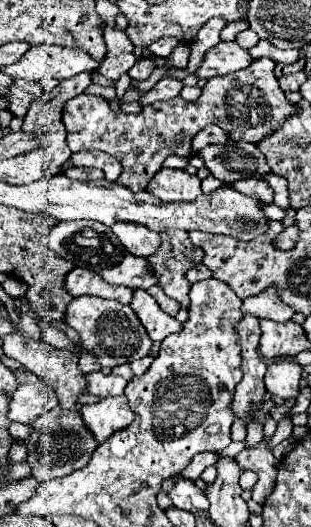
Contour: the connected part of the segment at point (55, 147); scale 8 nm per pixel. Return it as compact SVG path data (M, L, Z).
M82 71L66 81L62 81L58 87L54 87L52 91L46 91L38 101L34 101L24 117L24 125L22 125L22 131L34 131L36 137L40 139L42 147L50 153L50 169L48 169L48 175L58 175L62 165L70 159L72 151L68 149L68 143L66 143L66 129L64 129L64 123L62 123L62 111L64 111L64 105L70 97L76 97L80 93L84 93L84 89L90 85L90 73L88 71Z

